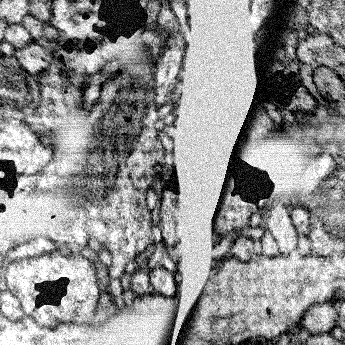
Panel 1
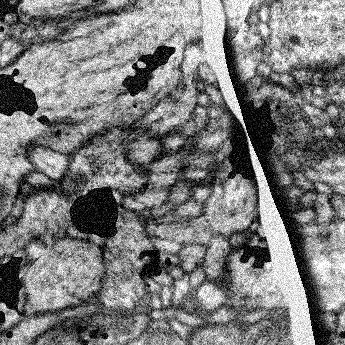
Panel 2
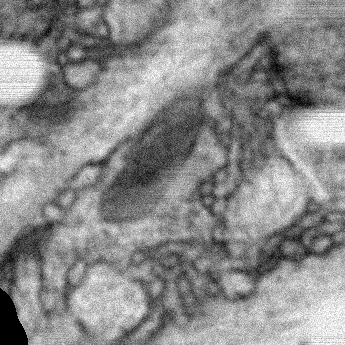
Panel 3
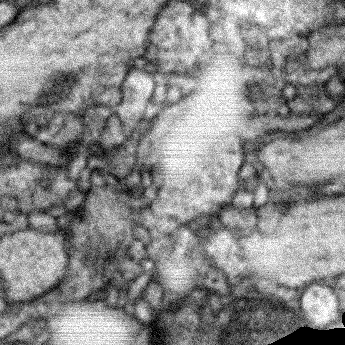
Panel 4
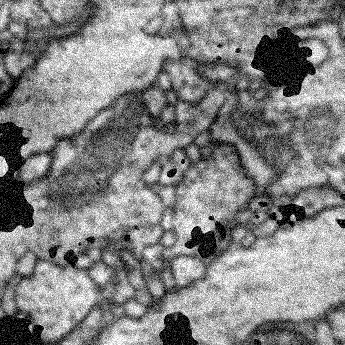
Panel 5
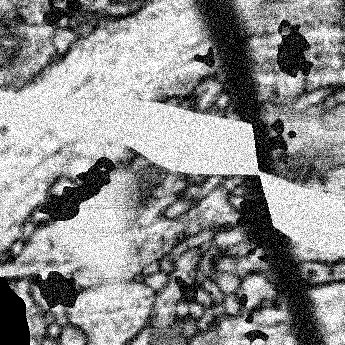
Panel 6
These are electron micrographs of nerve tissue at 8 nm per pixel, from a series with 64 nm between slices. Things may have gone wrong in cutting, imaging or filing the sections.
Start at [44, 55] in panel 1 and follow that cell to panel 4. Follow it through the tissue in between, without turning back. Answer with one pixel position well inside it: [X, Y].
[3, 14]

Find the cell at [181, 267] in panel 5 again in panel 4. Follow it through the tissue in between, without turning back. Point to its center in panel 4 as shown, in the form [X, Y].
[188, 254]

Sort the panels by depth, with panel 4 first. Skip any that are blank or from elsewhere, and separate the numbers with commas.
4, 2, 6, 5, 3, 1

